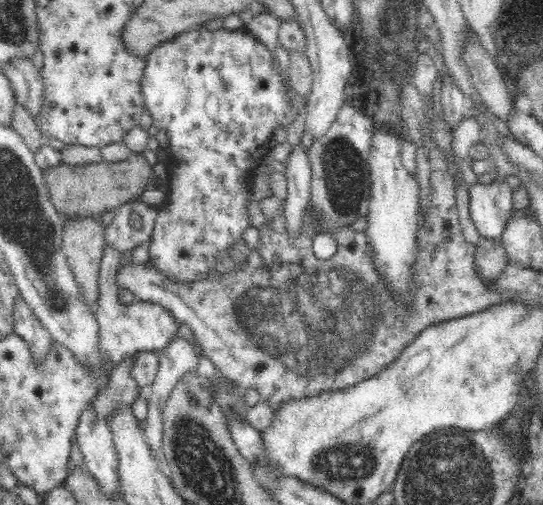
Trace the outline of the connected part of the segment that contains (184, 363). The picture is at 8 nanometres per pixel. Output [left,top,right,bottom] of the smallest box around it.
[144,334,199,472]

